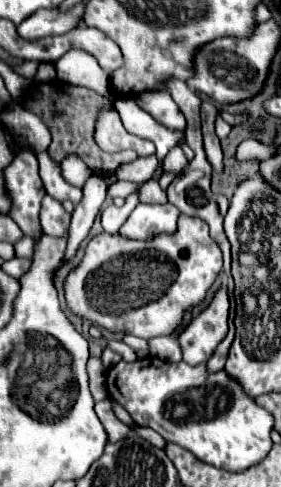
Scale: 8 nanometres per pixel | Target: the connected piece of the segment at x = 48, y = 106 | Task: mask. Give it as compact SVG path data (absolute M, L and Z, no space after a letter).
M34 84L30 92L30 106L34 106L40 114L40 118L48 124L52 132L52 144L50 144L50 156L56 162L62 162L64 156L76 152L82 156L82 160L94 170L94 172L116 172L118 166L132 162L138 158L134 150L122 150L116 154L104 154L98 144L94 142L94 130L96 130L96 118L102 108L114 108L114 102L94 90L88 88L74 88L70 94L62 94L56 90L54 84Z

